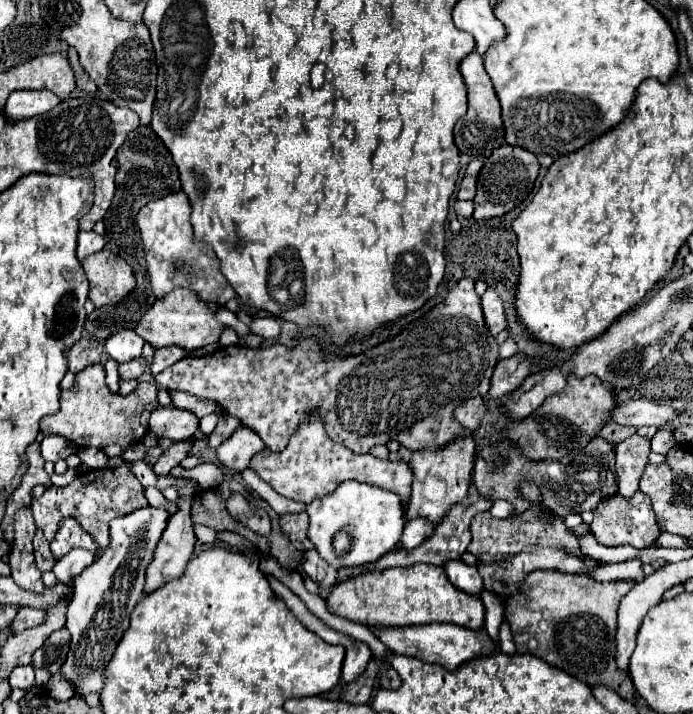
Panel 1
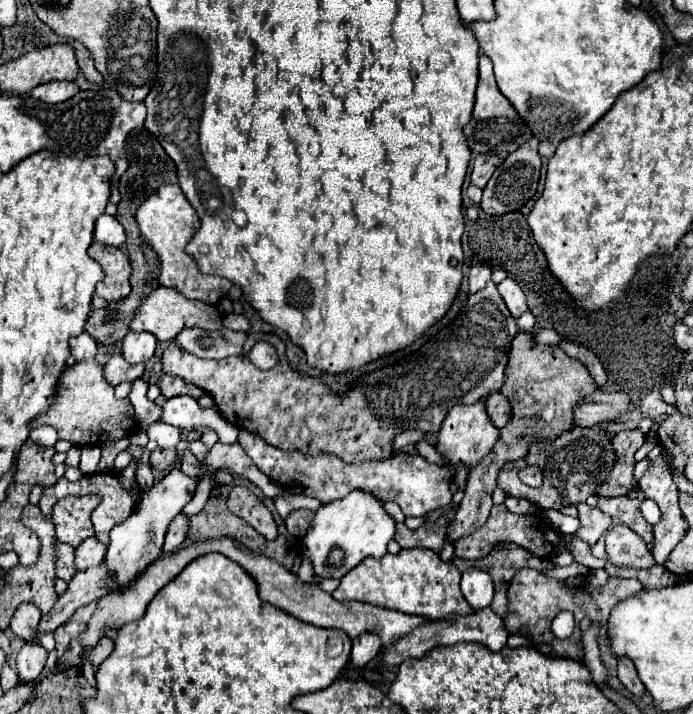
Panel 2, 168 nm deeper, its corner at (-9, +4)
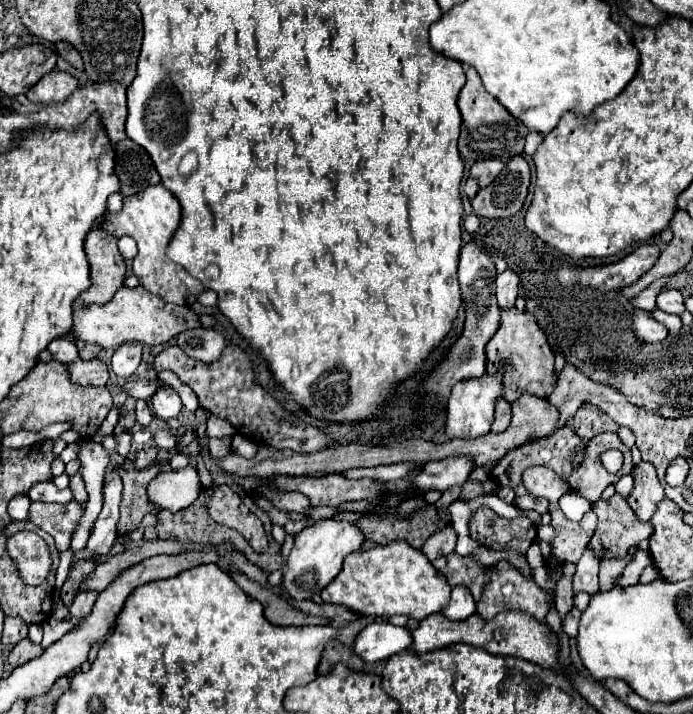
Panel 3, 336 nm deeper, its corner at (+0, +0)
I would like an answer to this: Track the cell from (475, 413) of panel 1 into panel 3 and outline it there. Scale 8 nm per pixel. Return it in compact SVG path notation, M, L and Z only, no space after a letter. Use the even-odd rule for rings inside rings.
M499 398L495 404L495 422L493 422L493 432L503 432L507 424L511 422L511 404L507 400Z

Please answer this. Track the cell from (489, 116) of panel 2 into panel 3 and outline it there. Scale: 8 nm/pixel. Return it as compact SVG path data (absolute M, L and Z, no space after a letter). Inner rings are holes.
M473 66L465 68L467 82L459 94L459 110L461 110L461 134L459 134L459 152L463 158L469 160L485 160L485 158L501 158L509 160L515 154L523 152L525 138L529 130L513 116L483 88L481 78Z

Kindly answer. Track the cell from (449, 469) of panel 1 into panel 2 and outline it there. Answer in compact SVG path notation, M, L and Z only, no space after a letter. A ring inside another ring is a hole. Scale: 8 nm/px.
M478 400L476 404L458 404L454 406L448 416L442 422L442 428L438 432L436 450L444 454L450 462L450 468L456 470L456 464L466 464L468 468L474 468L496 444L498 440L498 428L488 420L488 414L484 412L484 400Z

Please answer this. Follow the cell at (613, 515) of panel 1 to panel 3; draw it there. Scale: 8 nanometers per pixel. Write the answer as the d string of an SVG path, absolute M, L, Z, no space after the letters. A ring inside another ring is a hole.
M615 494L609 500L597 500L595 504L591 504L593 512L599 518L595 536L589 542L589 550L597 554L599 560L611 560L611 558L625 558L627 550L632 546L638 546L644 539L649 539L653 533L653 526L650 522L639 522L635 513L627 502Z

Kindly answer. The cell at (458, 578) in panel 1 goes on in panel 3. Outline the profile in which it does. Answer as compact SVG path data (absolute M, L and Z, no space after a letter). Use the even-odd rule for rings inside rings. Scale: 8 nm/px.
M459 584L453 588L451 592L451 602L449 606L443 610L443 614L449 618L449 620L465 620L469 618L471 614L475 612L475 598L471 596L469 588Z

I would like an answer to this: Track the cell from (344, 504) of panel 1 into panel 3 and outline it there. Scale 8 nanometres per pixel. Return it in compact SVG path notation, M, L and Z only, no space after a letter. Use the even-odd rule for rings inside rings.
M321 520L315 522L307 528L303 528L295 536L295 546L291 550L291 556L287 560L287 568L283 568L283 586L285 590L295 598L311 598L313 594L321 592L331 580L337 578L341 572L343 560L355 552L361 550L365 544L365 534L355 522L345 522L345 520Z

